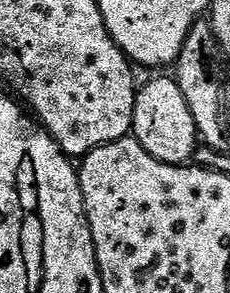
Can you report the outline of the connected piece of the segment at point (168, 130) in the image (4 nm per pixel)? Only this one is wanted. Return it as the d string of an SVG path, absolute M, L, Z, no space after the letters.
M175 76L156 77L139 86L134 107L131 136L154 159L167 165L187 165L196 156L198 134L190 103L178 87Z

